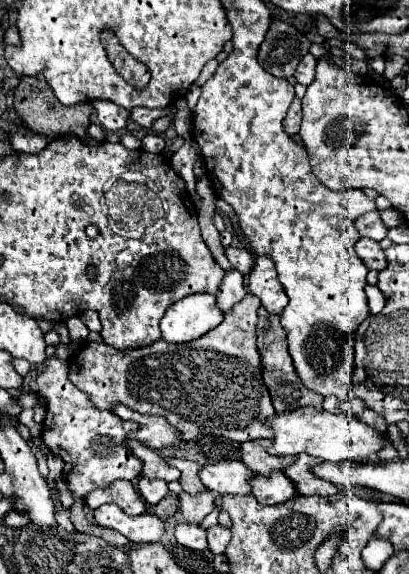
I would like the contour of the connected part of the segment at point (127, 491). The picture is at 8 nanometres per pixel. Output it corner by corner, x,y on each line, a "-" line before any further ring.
116,480
110,488
98,488
86,496
86,506
90,510
96,510
102,504
118,504
130,516
138,516
146,510
146,504
138,498
136,488
128,480

